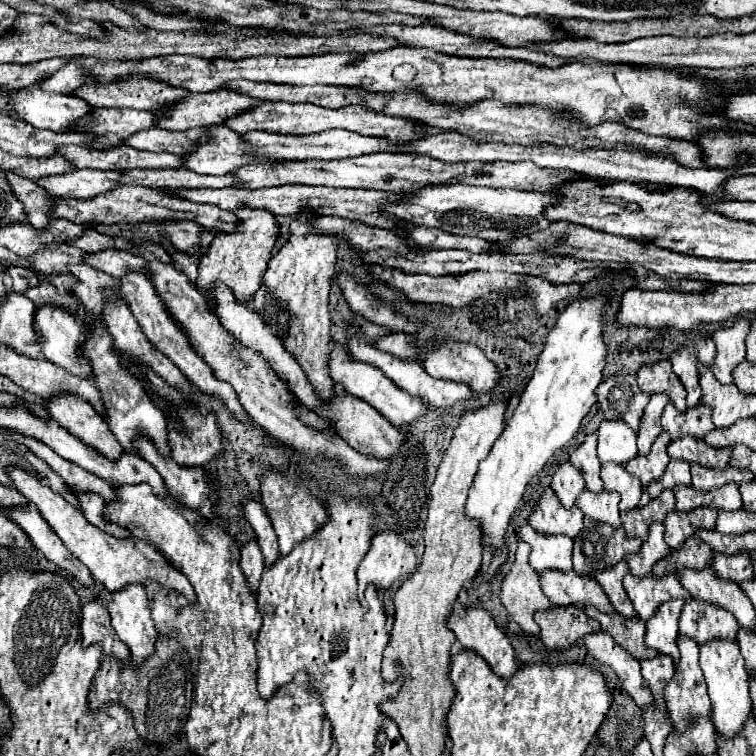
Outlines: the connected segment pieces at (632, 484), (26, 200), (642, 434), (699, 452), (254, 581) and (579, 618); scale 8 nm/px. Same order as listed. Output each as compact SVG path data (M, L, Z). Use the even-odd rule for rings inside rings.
M614 463L602 465L602 481L604 481L606 491L620 493L620 497L622 497L620 511L622 513L626 513L638 505L640 495L642 495L642 485L622 465L614 465Z
M6 173L6 179L14 189L14 195L24 203L24 211L28 215L30 225L46 227L46 223L52 221L50 215L46 215L46 207L50 207L54 199L50 199L50 195L46 195L46 191L42 191L42 187L38 187L38 183L30 179L24 179L14 173Z
M656 393L650 397L650 403L646 405L644 415L640 419L640 431L638 431L638 453L640 455L648 455L654 439L660 435L662 431L660 417L662 417L666 403L668 403L668 395Z
M682 437L668 445L668 455L670 455L670 459L698 463L698 465L710 467L710 469L726 469L732 449L714 449L694 437Z
M250 541L248 545L244 545L240 549L240 569L246 577L246 583L250 587L250 591L256 595L258 593L258 583L262 579L262 571L264 571L264 557L260 553L258 543Z
M576 605L552 607L536 613L534 619L540 625L540 635L548 649L570 649L586 635L600 631L600 623L586 617L584 609Z

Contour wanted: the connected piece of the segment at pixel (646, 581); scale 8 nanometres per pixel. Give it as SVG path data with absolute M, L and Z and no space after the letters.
M628 573L624 577L624 589L626 589L636 613L644 621L650 619L650 615L654 615L654 611L662 603L666 603L666 599L682 599L682 601L692 599L692 595L688 595L688 591L682 587L680 579L674 573L668 573L662 579L656 579L656 577L638 579Z

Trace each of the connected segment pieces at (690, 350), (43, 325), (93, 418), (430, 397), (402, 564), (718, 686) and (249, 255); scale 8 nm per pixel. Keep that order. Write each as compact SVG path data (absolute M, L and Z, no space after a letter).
M696 339L694 345L684 347L682 351L674 353L670 357L672 361L672 369L678 375L678 379L682 381L682 385L688 391L688 407L696 407L700 401L700 365L712 367L714 365L714 355L716 355L716 347L712 343L712 339Z
M38 307L34 313L34 329L48 361L80 379L90 379L90 363L78 355L82 343L86 343L78 319L60 307Z
M60 395L46 401L50 417L56 419L62 427L66 427L72 435L78 435L82 443L94 447L100 455L108 459L118 459L122 455L122 447L118 447L118 439L108 431L106 421L94 411L90 403L72 395Z
M350 327L348 331L350 331L350 335L352 335L352 339L350 339L350 353L354 355L354 359L358 359L358 361L362 361L362 363L370 363L370 365L382 369L400 389L404 389L404 391L408 391L410 395L422 399L424 403L434 405L434 407L440 407L440 409L450 409L456 401L468 401L468 399L474 399L474 397L476 397L476 393L474 393L466 383L434 379L434 377L430 377L430 375L426 373L426 369L422 367L420 361L402 361L402 359L398 359L398 357L394 357L394 355L390 355L390 353L384 353L384 351L376 349L368 339L358 337L356 327Z
M378 533L358 565L358 593L364 593L368 585L374 585L378 591L390 589L396 579L408 579L414 569L416 555L412 545L396 533Z
M710 641L700 645L700 667L704 671L708 683L708 695L712 701L712 723L720 737L734 739L744 731L746 719L752 715L752 699L750 699L750 677L744 669L744 659L734 641Z
M236 209L236 215L242 221L238 229L234 233L218 233L212 239L206 255L200 257L196 285L200 293L210 293L214 291L214 281L222 281L234 291L238 303L246 305L246 299L250 299L250 295L254 295L254 291L258 291L262 285L262 275L278 237L278 225L274 215L262 209Z

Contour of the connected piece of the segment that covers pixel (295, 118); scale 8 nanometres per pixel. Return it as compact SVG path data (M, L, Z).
M262 101L256 109L246 111L238 117L232 117L226 121L226 125L238 133L248 133L248 131L274 131L274 133L294 133L294 135L310 135L310 133L322 133L328 129L348 129L354 133L362 135L372 135L372 137L384 137L396 143L412 141L412 139L422 139L424 135L414 131L414 121L412 119L398 119L398 117L388 117L370 109L364 109L360 105L350 105L342 109L326 109L318 107L312 103L286 103L286 101Z

